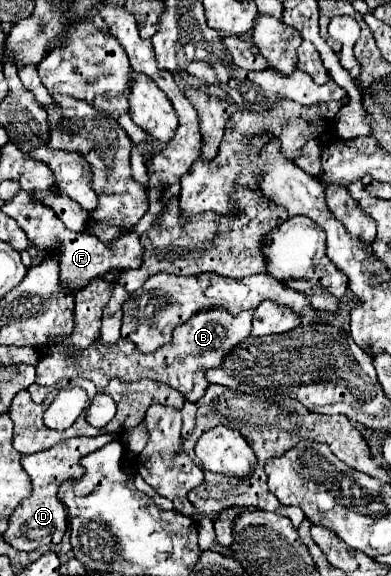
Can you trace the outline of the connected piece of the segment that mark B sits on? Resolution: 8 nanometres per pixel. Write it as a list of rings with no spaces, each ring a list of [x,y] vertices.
[[[208,307],[198,311],[192,319],[188,319],[188,323],[176,327],[172,343],[148,355],[140,353],[136,345],[132,345],[132,341],[128,339],[118,339],[116,343],[110,345],[104,345],[100,339],[96,339],[88,349],[82,351],[80,349],[70,351],[68,347],[54,347],[36,365],[36,383],[54,385],[60,379],[86,377],[92,379],[94,385],[98,387],[98,393],[102,393],[110,379],[136,381],[146,375],[148,379],[168,383],[170,387],[178,389],[186,397],[186,401],[198,401],[208,387],[204,369],[220,367],[224,355],[232,347],[236,347],[236,343],[246,339],[250,335],[250,329],[252,329],[252,309],[238,315],[230,315],[224,307]]]

